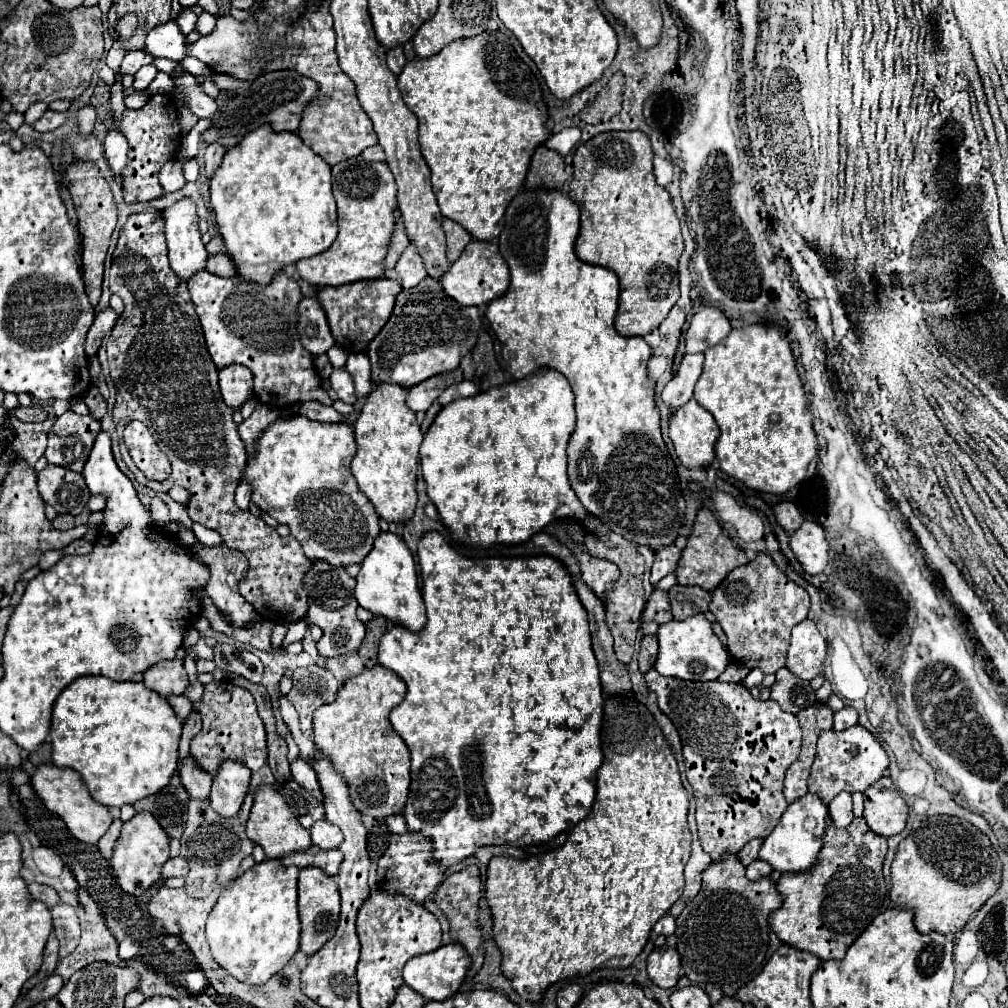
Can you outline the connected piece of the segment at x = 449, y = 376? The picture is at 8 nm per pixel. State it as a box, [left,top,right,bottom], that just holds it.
[406,369,462,411]

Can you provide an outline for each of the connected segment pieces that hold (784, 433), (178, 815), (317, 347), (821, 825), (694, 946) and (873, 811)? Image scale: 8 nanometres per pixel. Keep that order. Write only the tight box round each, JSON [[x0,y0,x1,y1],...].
[[694,325,818,495],[134,775,190,837],[296,299,334,355],[760,793,830,873],[676,855,782,987],[864,777,908,837]]

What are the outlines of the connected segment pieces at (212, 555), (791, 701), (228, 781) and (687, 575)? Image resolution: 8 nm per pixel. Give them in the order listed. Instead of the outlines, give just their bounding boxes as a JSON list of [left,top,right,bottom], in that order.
[[194,545,258,629],[772,667,816,713],[210,763,252,817],[676,509,748,591]]

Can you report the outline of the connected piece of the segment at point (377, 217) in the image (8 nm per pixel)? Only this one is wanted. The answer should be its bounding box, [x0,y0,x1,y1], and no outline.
[296,157,396,285]

